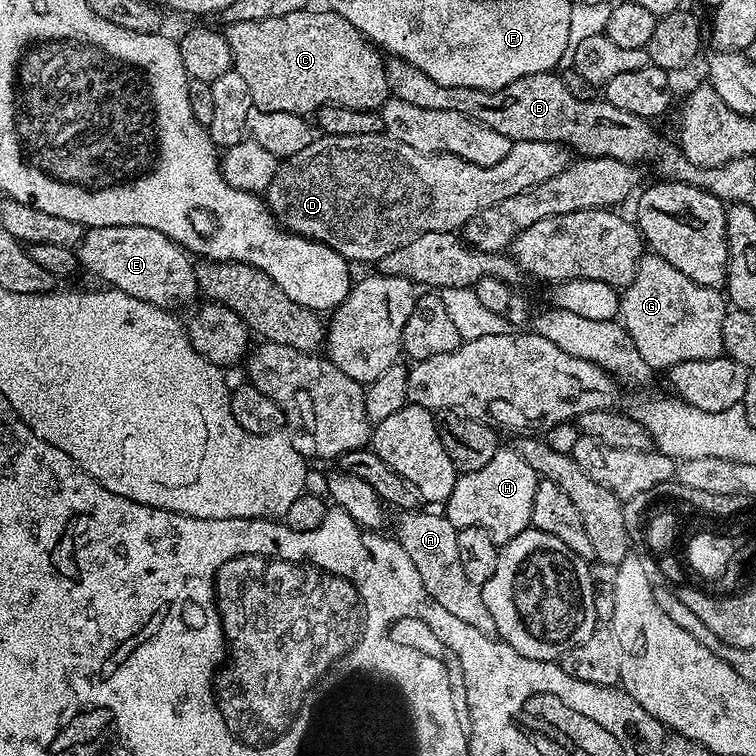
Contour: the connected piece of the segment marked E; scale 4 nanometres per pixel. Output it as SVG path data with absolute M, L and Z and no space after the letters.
M150 226L87 229L80 237L75 254L79 267L104 280L100 282L159 308L176 310L179 304L188 304L198 296L193 257L166 234L150 230Z

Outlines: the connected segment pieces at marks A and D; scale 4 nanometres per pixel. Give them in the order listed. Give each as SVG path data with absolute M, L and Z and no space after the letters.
M401 511L394 536L399 540L402 550L410 554L410 562L414 562L415 568L418 569L422 586L426 586L426 594L430 594L430 598L434 598L438 606L443 606L447 612L454 614L454 618L474 626L474 630L482 630L482 634L496 636L494 617L486 607L481 585L470 582L470 578L466 578L466 573L462 570L462 562L458 562L458 529L439 511L420 511Z
M378 131L374 134L346 134L342 136L325 136L320 134L312 139L310 146L306 146L306 150L298 150L298 154L287 157L277 167L266 193L266 203L281 228L293 232L296 236L304 236L307 240L316 240L320 244L330 246L330 250L342 254L344 259L349 262L355 262L355 260L375 262L386 258L386 254L390 254L393 250L398 250L398 246L406 246L406 242L414 242L414 238L418 238L422 234L456 232L463 229L464 223L470 218L474 218L474 214L486 210L486 206L494 206L505 198L514 198L514 194L522 194L542 182L549 181L556 174L562 174L562 170L566 170L566 166L569 163L569 149L562 144L555 144L554 142L518 140L512 143L510 154L506 154L506 158L502 158L502 162L498 162L494 166L478 166L477 164L466 162L457 156L414 150L414 146L406 146L406 142L398 142L393 136L389 136L383 131Z

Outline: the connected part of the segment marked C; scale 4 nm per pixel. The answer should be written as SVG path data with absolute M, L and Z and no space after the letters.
M305 10L282 18L262 18L262 22L234 22L223 29L228 39L232 68L246 81L253 109L261 112L298 114L308 118L327 104L346 106L363 112L374 112L390 99L388 69L385 59L368 37L337 12Z

